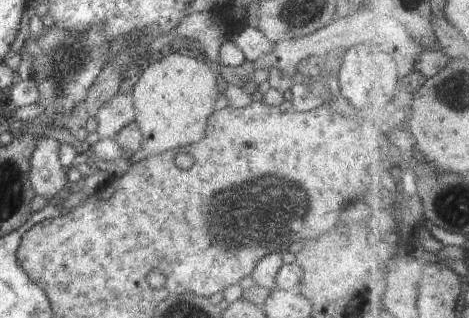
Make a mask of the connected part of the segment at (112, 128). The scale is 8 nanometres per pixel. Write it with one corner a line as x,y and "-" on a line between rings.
121,89
111,100
104,103
95,119
100,137
115,139
120,134
120,129
135,121
133,95
129,89

